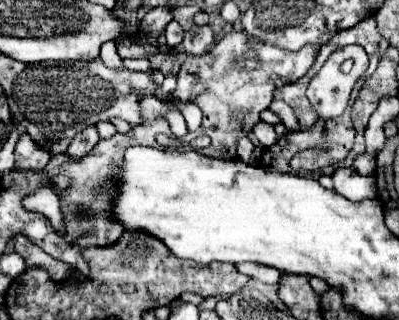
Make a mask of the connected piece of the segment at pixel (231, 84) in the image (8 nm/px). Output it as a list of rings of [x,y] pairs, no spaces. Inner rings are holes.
[[[241,30],[227,34],[215,46],[215,52],[201,58],[189,58],[177,78],[175,96],[179,100],[195,102],[203,110],[201,132],[211,138],[211,146],[199,152],[207,154],[209,158],[235,160],[237,140],[241,136],[247,136],[253,130],[253,124],[259,122],[259,112],[269,108],[271,92],[289,82],[297,82],[313,66],[319,48],[327,44],[333,36],[335,34],[323,34],[317,44],[303,46],[297,52],[289,52],[251,38],[245,30]],[[247,50],[255,50],[257,58],[247,58]]]

